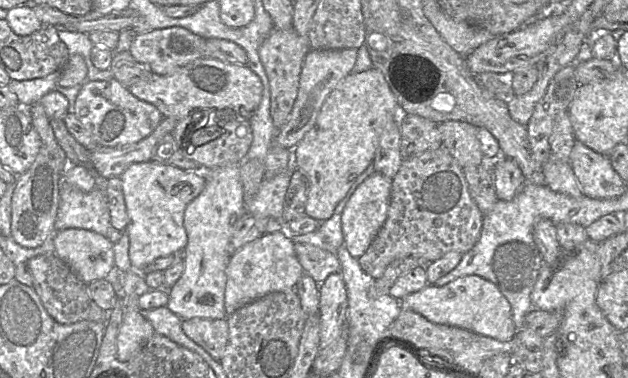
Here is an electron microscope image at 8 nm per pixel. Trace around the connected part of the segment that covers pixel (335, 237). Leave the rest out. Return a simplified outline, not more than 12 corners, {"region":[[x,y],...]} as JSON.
{"region":[[350,187],[333,215],[317,230],[293,235],[331,253],[344,245],[341,214],[356,189]]}

